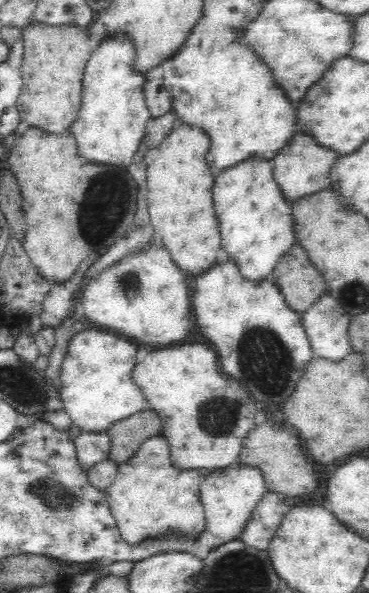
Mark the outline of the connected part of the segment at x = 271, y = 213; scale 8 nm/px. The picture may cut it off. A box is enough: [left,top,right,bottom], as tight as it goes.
[212,160,296,284]

